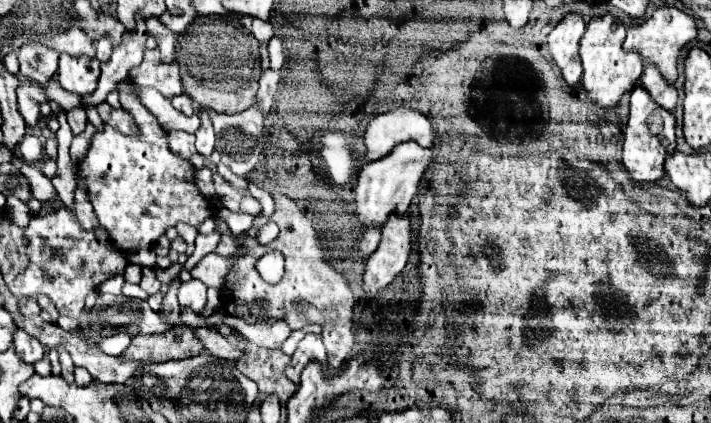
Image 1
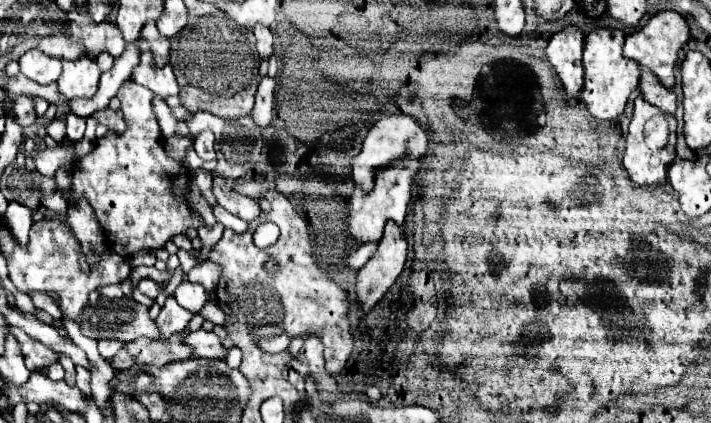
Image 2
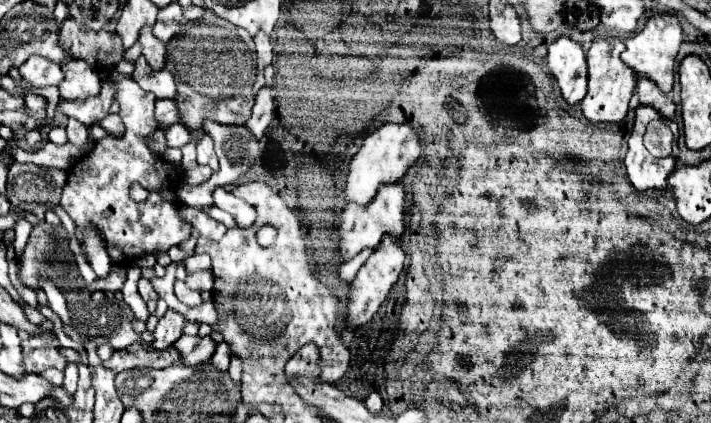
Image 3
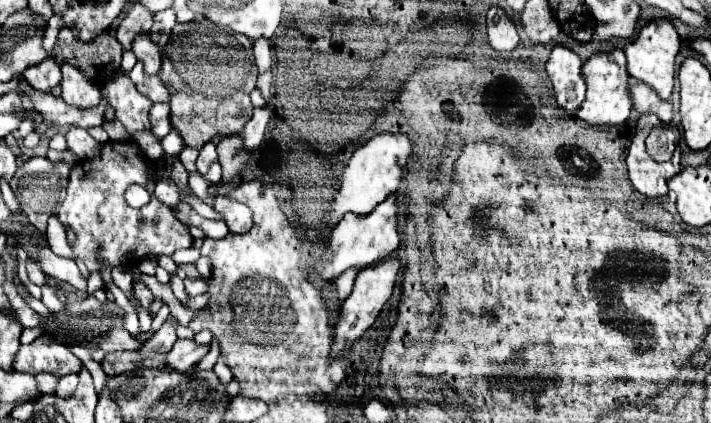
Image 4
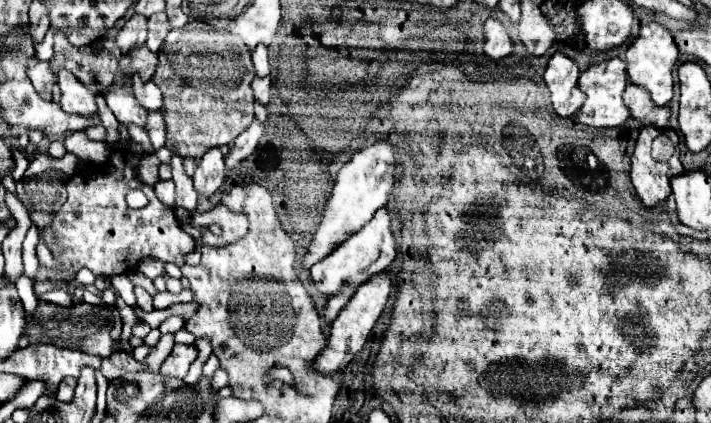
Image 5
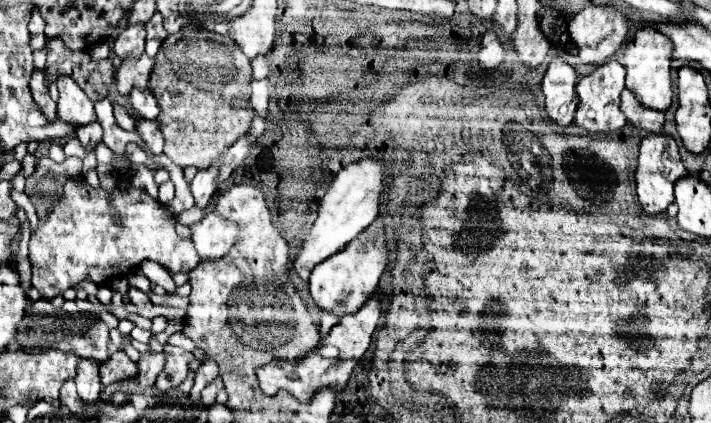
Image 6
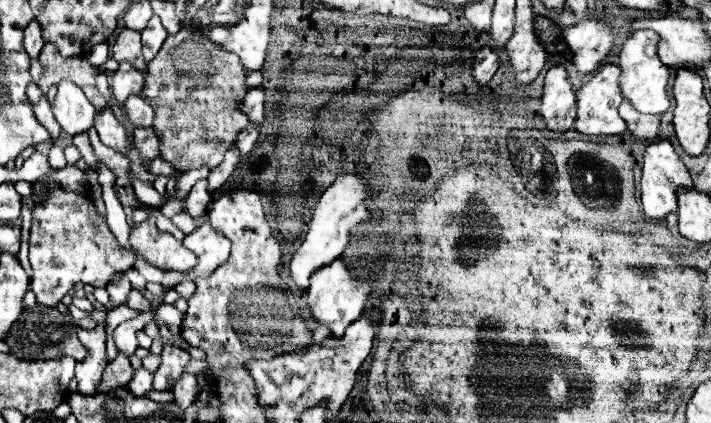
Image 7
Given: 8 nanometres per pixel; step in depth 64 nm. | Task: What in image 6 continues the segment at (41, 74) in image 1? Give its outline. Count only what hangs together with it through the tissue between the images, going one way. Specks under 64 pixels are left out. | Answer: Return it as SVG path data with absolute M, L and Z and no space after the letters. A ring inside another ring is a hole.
M34 70L30 80L30 90L34 100L38 100L38 106L46 112L46 116L56 116L56 102L50 98L48 82L46 82L46 70Z

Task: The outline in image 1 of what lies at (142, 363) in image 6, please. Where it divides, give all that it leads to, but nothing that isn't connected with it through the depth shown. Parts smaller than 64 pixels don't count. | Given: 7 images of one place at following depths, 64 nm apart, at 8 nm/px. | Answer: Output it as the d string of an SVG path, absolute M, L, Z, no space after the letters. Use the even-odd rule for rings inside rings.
M174 278L170 284L168 284L168 292L162 300L162 318L168 318L168 322L172 326L180 326L182 320L180 320L180 306L178 306L178 298L176 298L176 292L180 288L180 278Z

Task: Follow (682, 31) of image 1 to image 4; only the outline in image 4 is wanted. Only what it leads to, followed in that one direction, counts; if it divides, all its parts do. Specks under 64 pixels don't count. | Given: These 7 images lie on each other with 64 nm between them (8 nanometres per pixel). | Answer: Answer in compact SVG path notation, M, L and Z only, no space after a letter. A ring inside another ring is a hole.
M668 18L648 22L638 36L626 44L626 60L628 60L628 74L640 82L652 86L662 100L668 100L674 88L674 60L680 50L680 36L674 24Z

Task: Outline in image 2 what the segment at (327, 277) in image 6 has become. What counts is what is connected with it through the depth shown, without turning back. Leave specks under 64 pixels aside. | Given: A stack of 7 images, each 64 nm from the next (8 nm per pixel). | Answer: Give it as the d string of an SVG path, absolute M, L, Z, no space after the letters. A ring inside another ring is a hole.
M406 152L402 158L394 160L392 164L374 170L374 186L370 192L362 192L362 188L354 190L354 194L350 198L350 214L348 214L348 230L354 238L358 238L362 242L380 240L386 220L396 220L398 224L404 222L422 160L424 160L422 156L416 158Z

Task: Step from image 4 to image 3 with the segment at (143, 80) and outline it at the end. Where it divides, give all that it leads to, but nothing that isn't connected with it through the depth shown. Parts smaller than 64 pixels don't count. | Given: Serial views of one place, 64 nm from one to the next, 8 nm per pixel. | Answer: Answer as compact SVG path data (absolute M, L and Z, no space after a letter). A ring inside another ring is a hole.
M144 56L136 60L136 68L132 78L138 82L140 88L146 88L148 92L154 92L156 98L174 98L176 96L176 84L170 70L152 70Z

